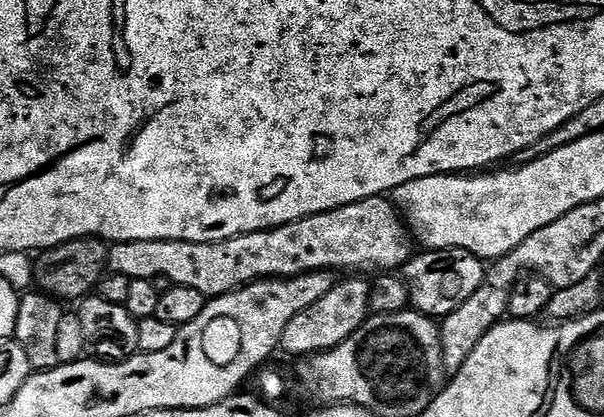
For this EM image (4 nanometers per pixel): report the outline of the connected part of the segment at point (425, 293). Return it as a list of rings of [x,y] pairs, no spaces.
[[[449,247],[445,251],[422,250],[414,254],[403,268],[403,278],[409,290],[409,302],[412,310],[420,315],[444,317],[455,313],[479,285],[483,285],[487,267],[478,255],[472,255],[467,249]]]

